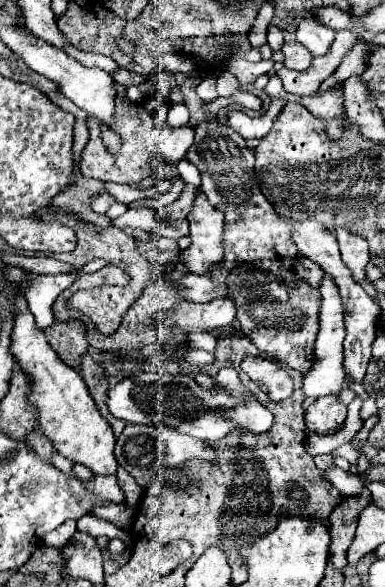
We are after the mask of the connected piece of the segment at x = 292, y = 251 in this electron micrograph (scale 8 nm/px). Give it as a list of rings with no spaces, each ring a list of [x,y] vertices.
[[[203,121],[195,127],[195,141],[191,145],[191,149],[185,155],[187,161],[191,161],[199,173],[201,173],[201,191],[207,195],[207,199],[211,201],[211,205],[217,205],[217,209],[223,211],[225,215],[225,237],[223,237],[224,254],[221,265],[215,265],[211,268],[210,276],[195,275],[195,273],[185,273],[181,277],[185,291],[183,295],[191,302],[206,303],[218,298],[227,298],[228,286],[225,283],[231,269],[239,265],[254,265],[267,273],[273,273],[279,281],[279,285],[293,289],[299,285],[299,281],[295,279],[295,263],[299,263],[299,249],[295,249],[295,243],[291,241],[291,223],[287,219],[283,219],[275,207],[265,199],[265,195],[261,193],[257,179],[255,179],[255,169],[253,169],[253,161],[255,155],[253,151],[245,145],[245,139],[229,125],[223,121]]]

